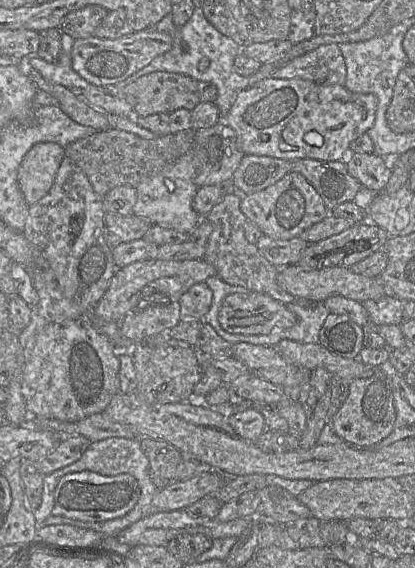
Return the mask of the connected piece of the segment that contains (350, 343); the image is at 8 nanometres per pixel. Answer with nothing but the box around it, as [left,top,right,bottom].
[319,313,363,359]

